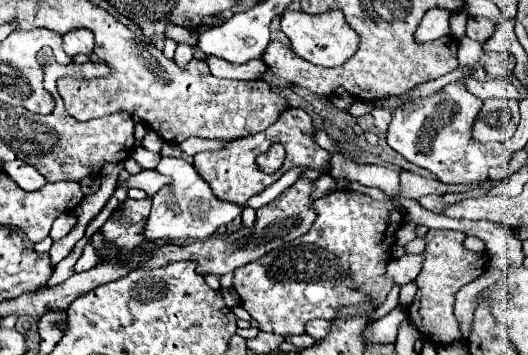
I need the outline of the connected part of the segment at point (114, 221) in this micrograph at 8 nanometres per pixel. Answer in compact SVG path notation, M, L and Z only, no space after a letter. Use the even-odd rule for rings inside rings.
M149 197L141 201L125 199L121 205L123 213L113 215L101 227L101 231L105 239L114 242L119 249L133 251L145 243L143 229L151 211L151 199Z

